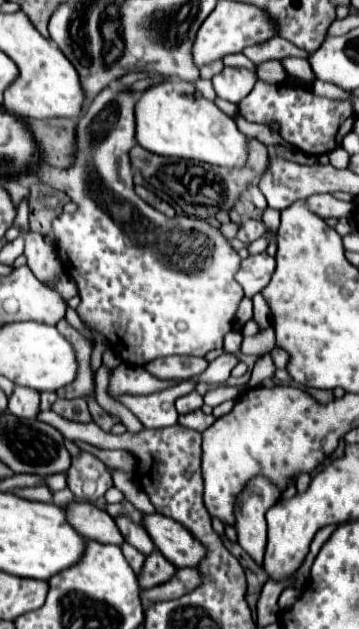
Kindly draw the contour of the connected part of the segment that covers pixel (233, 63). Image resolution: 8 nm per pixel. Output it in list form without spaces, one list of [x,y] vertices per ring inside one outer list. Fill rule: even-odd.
[[[243,53],[227,55],[227,57],[223,59],[223,63],[225,63],[227,67],[245,67],[245,69],[249,69],[249,71],[257,71],[257,65],[255,65],[253,61],[249,61]]]

